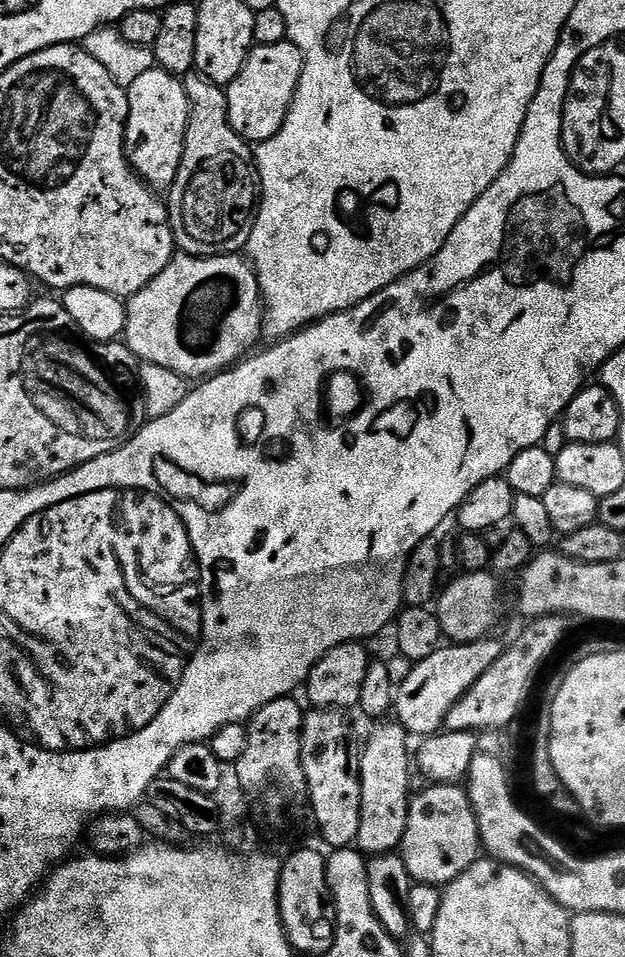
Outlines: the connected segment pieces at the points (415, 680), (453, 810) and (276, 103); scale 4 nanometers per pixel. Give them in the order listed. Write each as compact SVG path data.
M483 638L468 643L449 643L442 646L434 654L430 654L430 658L425 660L417 660L411 665L412 668L404 676L404 681L397 683L394 688L394 716L400 725L404 727L404 731L412 738L423 738L432 736L434 733L444 728L444 720L448 717L454 702L458 700L474 684L478 682L478 678L486 670L490 670L490 666L494 666L494 662L498 662L498 658L505 650L503 643L499 644L491 638Z
M434 784L411 797L402 845L406 870L418 884L447 886L475 864L482 852L480 831L467 791L455 784Z
M289 39L274 46L256 46L249 52L248 61L242 66L238 78L234 78L226 88L228 121L245 142L261 144L282 130L282 122L286 122L303 69L302 50L298 50Z

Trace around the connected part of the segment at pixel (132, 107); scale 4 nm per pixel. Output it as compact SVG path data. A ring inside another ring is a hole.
M153 66L139 75L127 88L128 121L124 123L124 159L152 187L152 190L171 188L178 172L184 135L188 125L188 99L181 77Z

